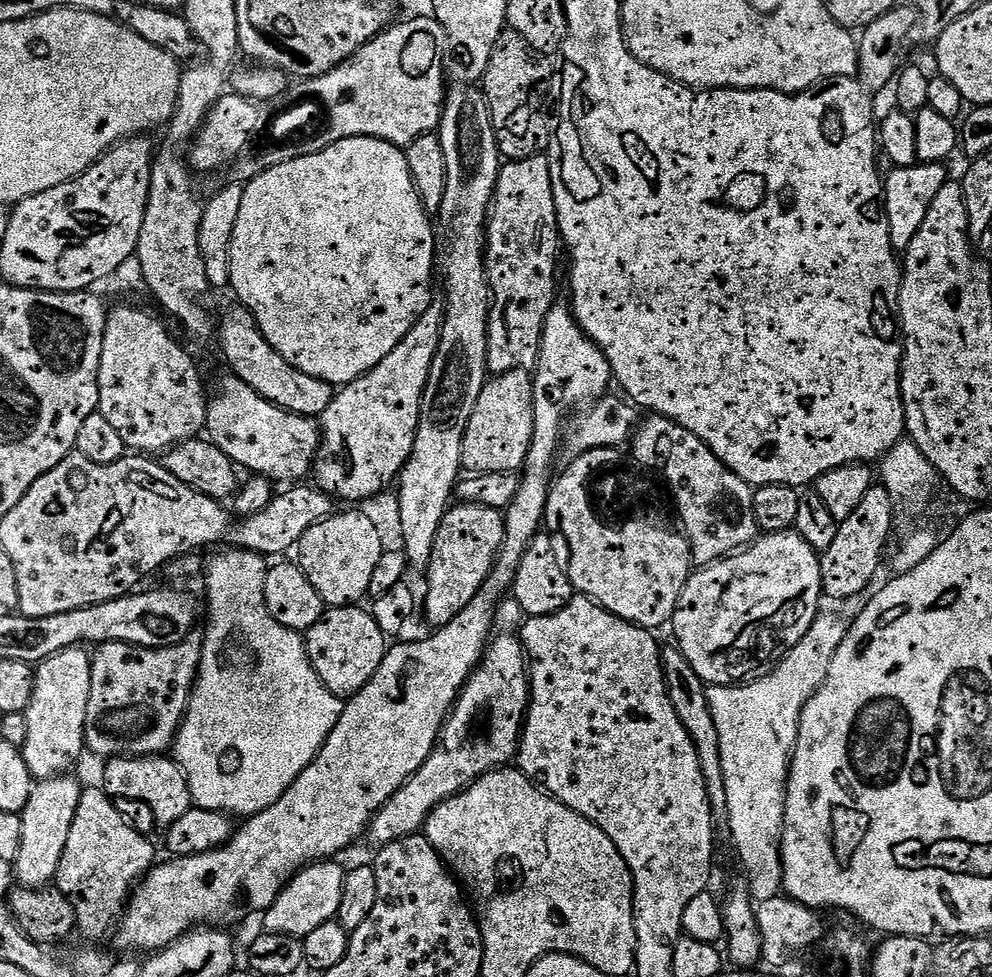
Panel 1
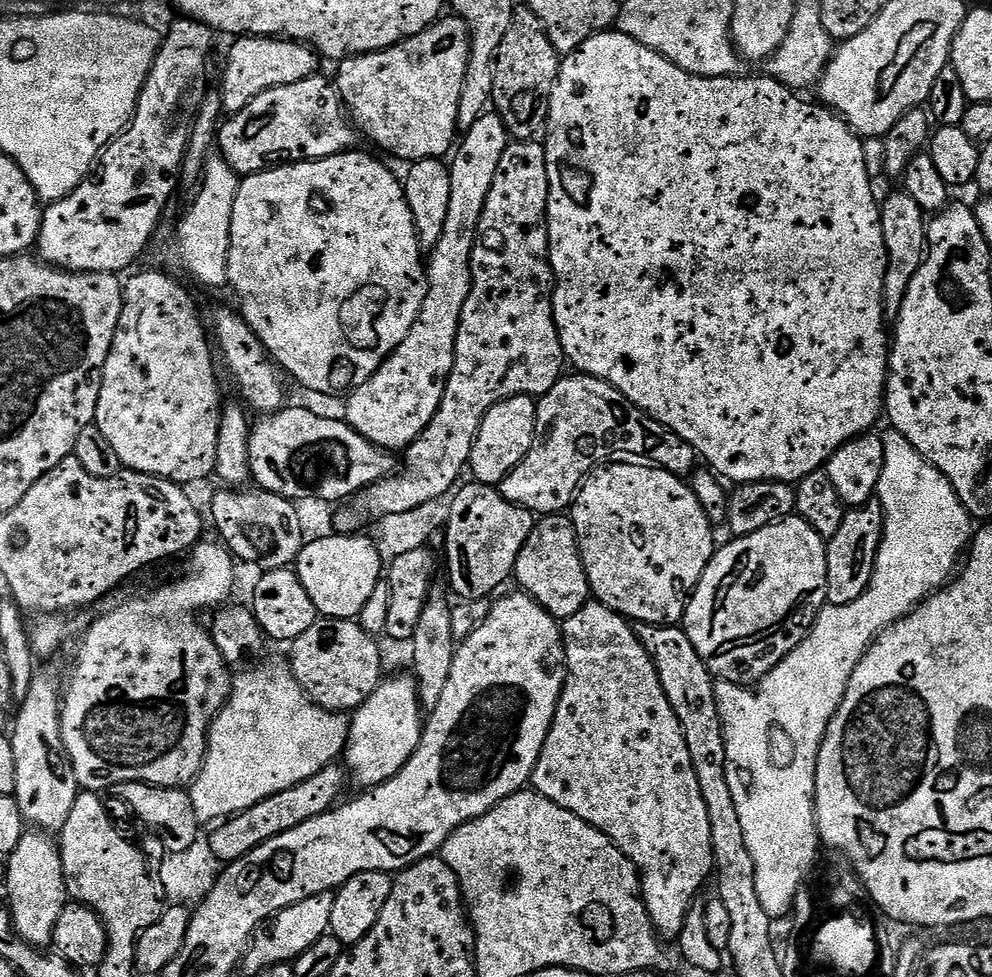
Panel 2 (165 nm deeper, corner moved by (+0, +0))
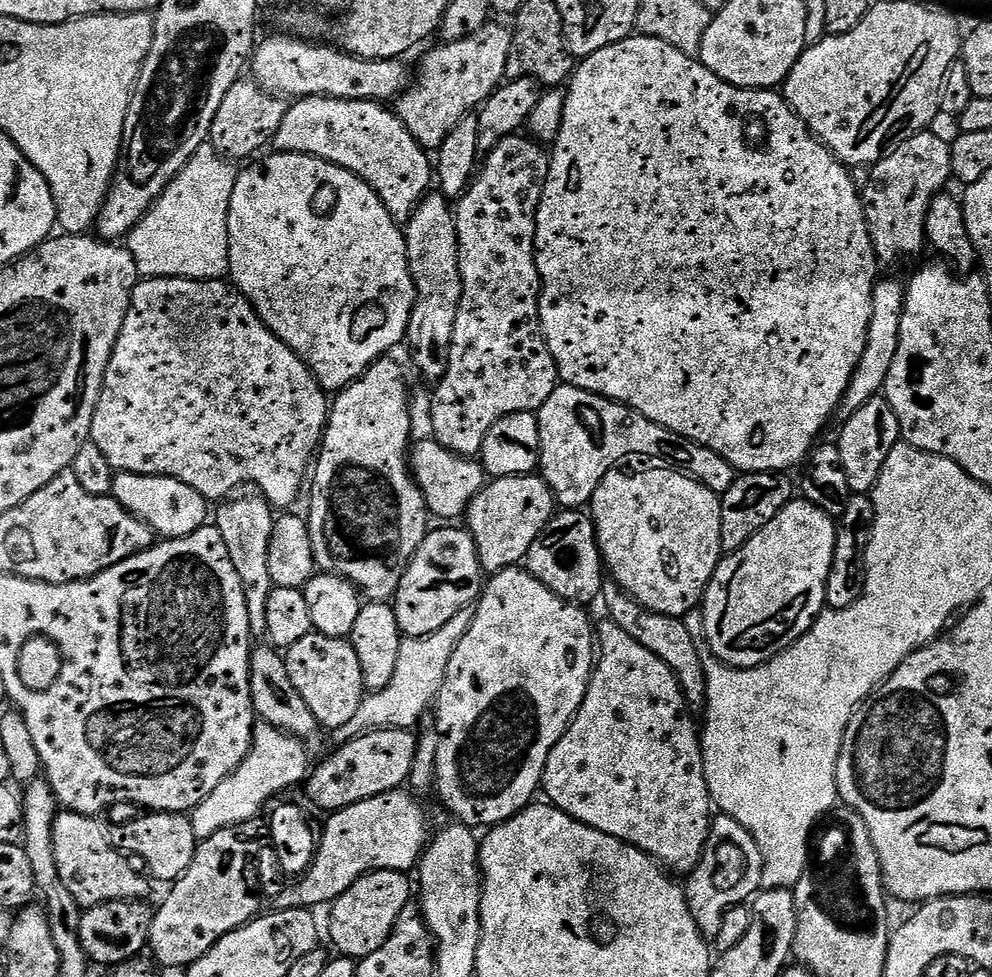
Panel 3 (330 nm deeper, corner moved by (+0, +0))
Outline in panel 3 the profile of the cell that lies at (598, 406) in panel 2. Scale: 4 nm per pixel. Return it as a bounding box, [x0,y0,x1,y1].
[536,383,738,510]

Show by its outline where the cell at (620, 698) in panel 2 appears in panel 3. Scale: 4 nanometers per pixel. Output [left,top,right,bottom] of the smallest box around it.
[543,618,714,874]

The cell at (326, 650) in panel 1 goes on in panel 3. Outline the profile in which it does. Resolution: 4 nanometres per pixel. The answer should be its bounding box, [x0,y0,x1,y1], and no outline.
[283,630,366,729]

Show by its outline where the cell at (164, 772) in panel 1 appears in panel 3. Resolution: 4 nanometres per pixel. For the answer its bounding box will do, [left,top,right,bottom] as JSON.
[111,812,198,881]

